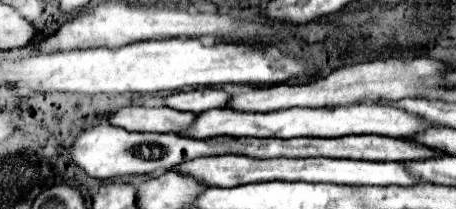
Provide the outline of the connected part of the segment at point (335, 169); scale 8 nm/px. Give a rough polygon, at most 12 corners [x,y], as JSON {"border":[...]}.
{"border":[[248,158],[182,162],[208,186],[250,182],[422,184],[402,162]]}

